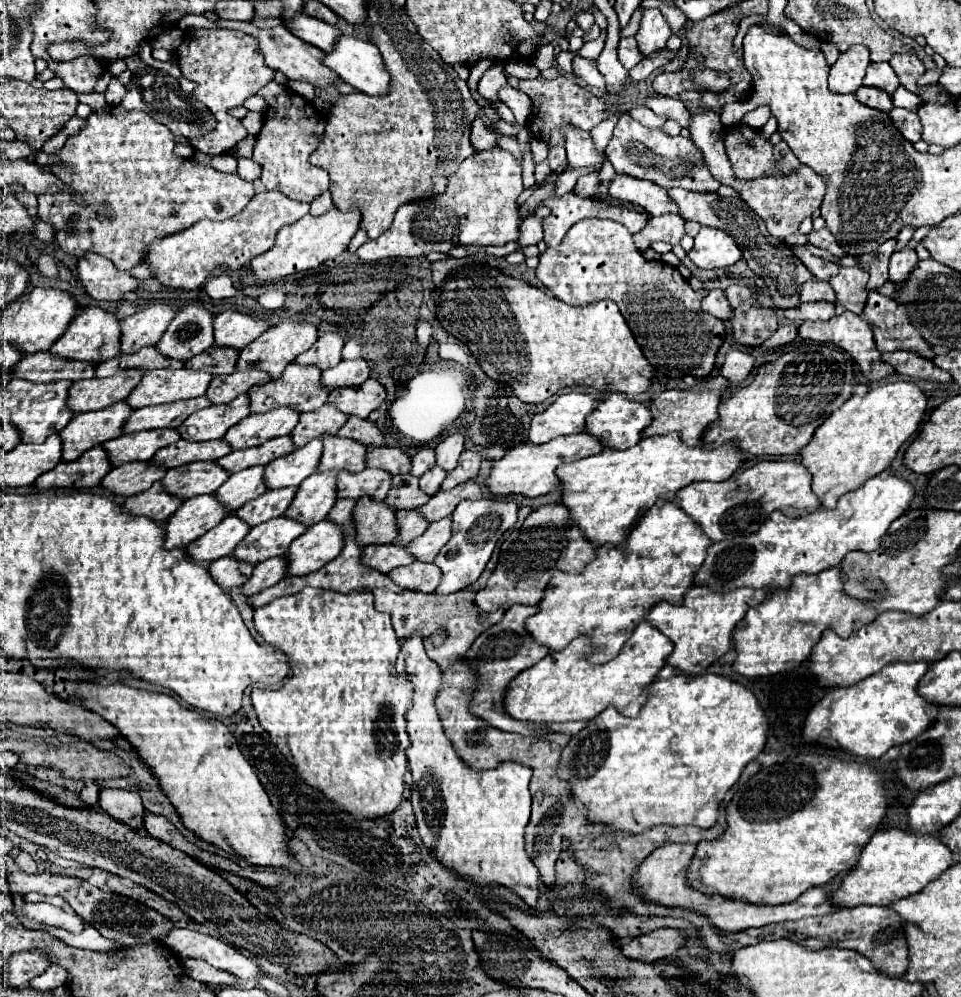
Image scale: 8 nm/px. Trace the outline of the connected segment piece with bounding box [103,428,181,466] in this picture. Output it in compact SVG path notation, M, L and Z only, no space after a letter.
M145 430L137 434L123 434L115 440L103 444L111 466L121 466L123 462L145 462L155 456L159 448L175 444L179 440L177 430Z

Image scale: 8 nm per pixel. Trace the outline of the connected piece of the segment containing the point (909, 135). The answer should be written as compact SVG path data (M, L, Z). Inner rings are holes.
M893 108L889 116L897 130L903 134L903 138L907 138L907 142L915 144L917 140L921 140L921 122L915 112L909 112L905 108Z

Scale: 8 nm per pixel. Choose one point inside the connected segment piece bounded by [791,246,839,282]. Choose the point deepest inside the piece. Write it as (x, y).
(822, 269)

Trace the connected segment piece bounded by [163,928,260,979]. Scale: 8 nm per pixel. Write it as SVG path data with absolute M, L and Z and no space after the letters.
M175 928L167 934L163 934L165 946L169 944L171 950L175 950L181 958L199 958L211 964L213 968L225 970L229 974L235 974L237 978L254 979L259 977L259 968L255 964L255 958L243 956L235 946L227 944L221 938L213 938L201 932Z

